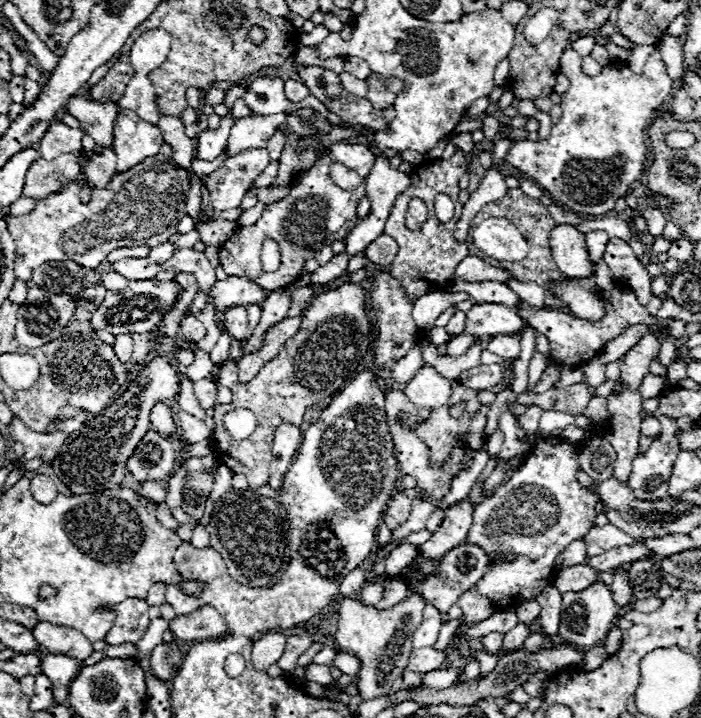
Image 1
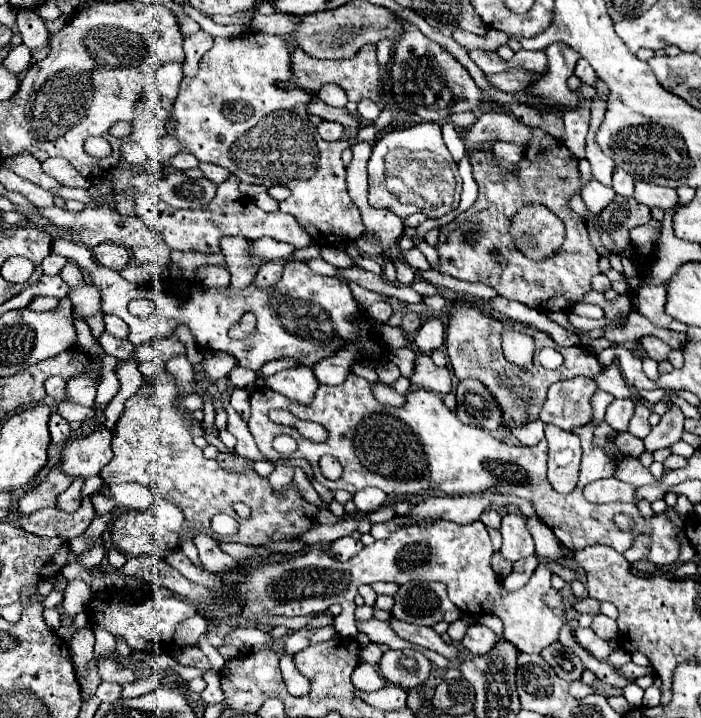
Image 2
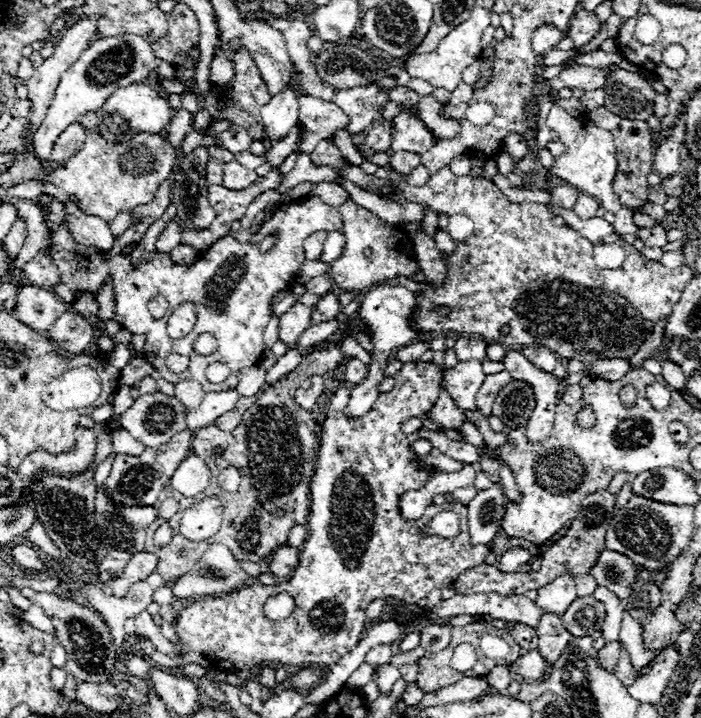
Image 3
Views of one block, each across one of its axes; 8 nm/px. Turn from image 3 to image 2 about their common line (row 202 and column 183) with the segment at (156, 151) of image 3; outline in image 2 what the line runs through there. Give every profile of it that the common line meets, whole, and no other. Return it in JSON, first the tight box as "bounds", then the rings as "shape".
{"bounds":[154,32,380,246],"shape":[[[246,32],[238,38],[214,38],[214,46],[200,60],[200,72],[194,78],[184,78],[180,82],[180,92],[172,108],[176,130],[158,142],[154,158],[168,166],[168,160],[178,150],[188,150],[200,162],[212,162],[228,168],[242,182],[262,184],[268,188],[274,184],[288,186],[292,190],[292,196],[280,204],[280,210],[284,214],[292,214],[316,244],[335,246],[338,242],[354,242],[362,234],[364,226],[360,224],[362,220],[356,204],[348,196],[346,170],[340,154],[344,148],[352,148],[366,138],[376,138],[376,134],[380,134],[380,128],[376,124],[370,124],[360,128],[352,140],[324,142],[320,140],[314,124],[306,120],[312,94],[298,88],[278,88],[278,82],[292,82],[290,50],[288,42],[282,36]]]}

